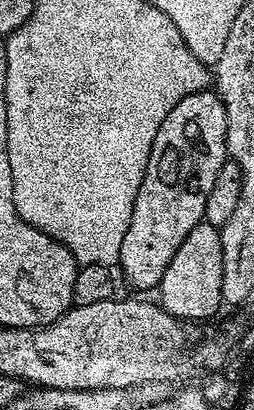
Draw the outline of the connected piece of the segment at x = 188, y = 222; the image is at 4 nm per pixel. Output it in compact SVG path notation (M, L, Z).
M204 90L189 94L169 110L157 138L153 138L153 150L149 154L149 166L145 166L145 178L141 190L137 190L137 202L133 202L133 218L129 218L129 230L125 230L125 242L121 242L118 267L123 268L123 276L135 288L158 289L166 267L185 240L186 235L204 221L205 198L213 187L213 178L226 160L227 119L225 106L214 91Z

